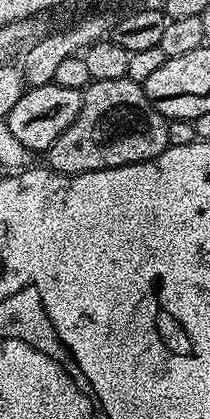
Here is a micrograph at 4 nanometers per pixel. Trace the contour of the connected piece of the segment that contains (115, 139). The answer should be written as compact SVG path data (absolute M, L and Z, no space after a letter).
M128 76L119 80L90 81L81 95L79 116L75 116L72 124L49 146L48 169L59 174L86 174L89 170L106 170L130 166L136 162L149 162L170 146L167 140L168 127L167 119L153 107L151 100L147 100L142 83L132 82Z

